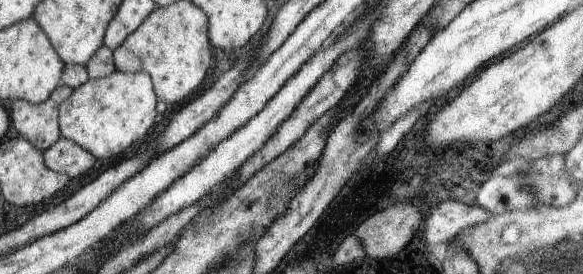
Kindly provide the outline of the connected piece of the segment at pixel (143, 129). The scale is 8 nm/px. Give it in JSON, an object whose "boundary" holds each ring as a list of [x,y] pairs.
{"boundary":[[[114,70],[100,79],[90,78],[73,90],[72,95],[59,106],[59,127],[62,137],[81,145],[96,159],[110,159],[124,153],[130,145],[142,139],[156,121],[156,99],[151,76],[142,72],[128,73]]]}

